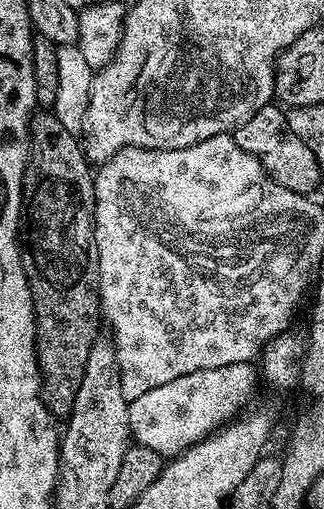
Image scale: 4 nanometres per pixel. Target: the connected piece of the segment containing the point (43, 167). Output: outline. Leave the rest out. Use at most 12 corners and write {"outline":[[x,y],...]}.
{"outline":[[29,120],[21,264],[45,405],[68,417],[99,338],[95,176]]}

